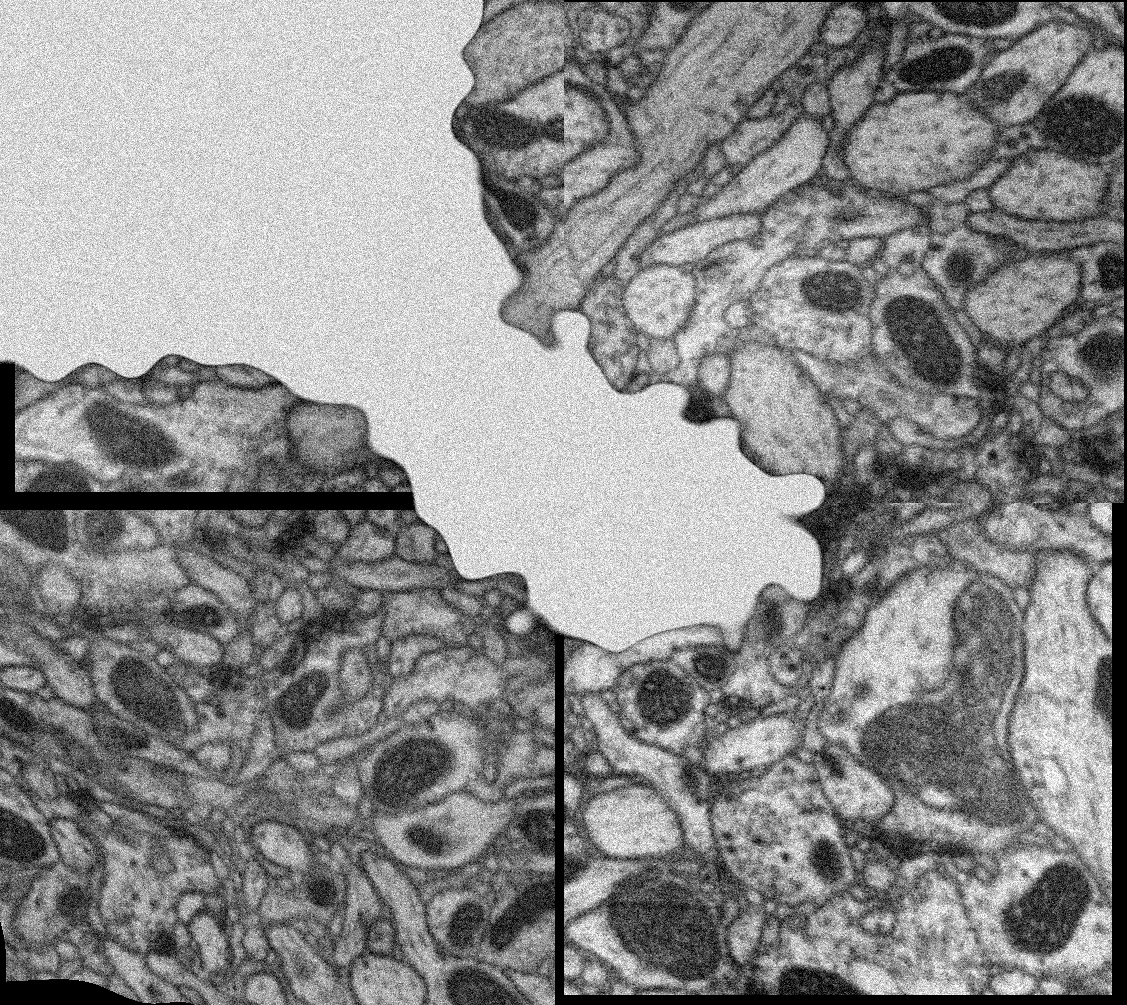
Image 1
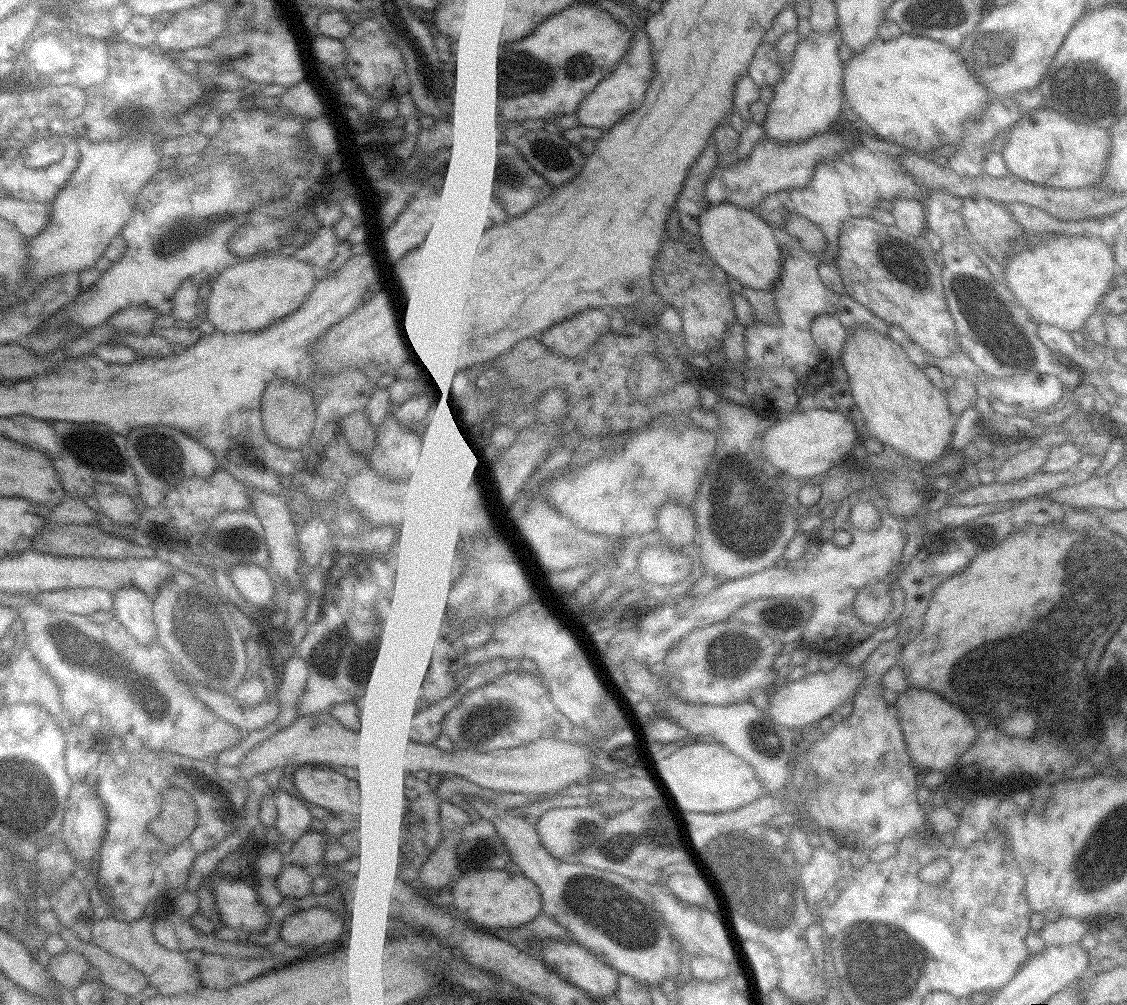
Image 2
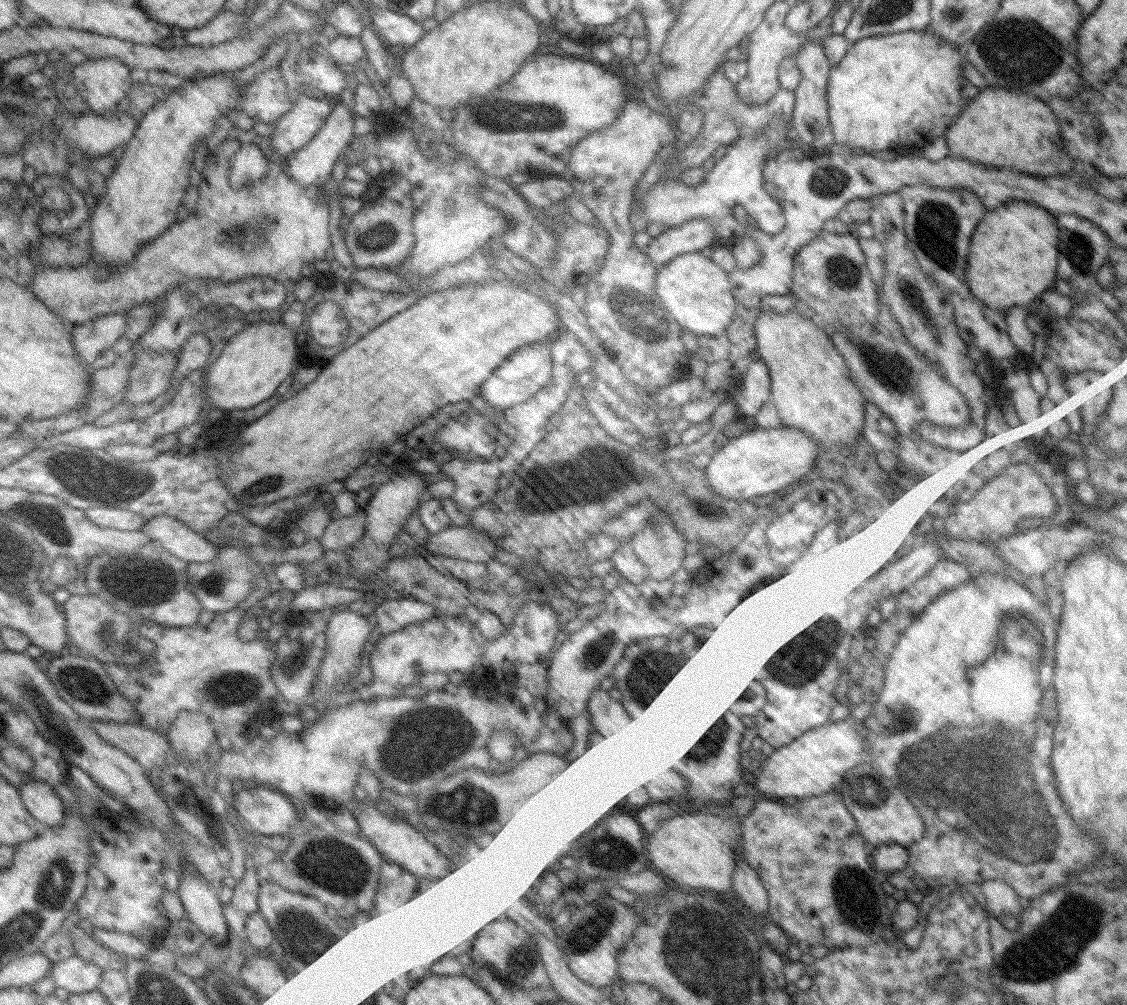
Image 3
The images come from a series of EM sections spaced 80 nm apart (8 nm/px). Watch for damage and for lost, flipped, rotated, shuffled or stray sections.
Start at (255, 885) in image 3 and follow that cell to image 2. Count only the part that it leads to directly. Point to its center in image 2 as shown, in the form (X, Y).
(293, 816)

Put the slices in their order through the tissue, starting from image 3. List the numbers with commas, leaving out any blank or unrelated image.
3, 1, 2

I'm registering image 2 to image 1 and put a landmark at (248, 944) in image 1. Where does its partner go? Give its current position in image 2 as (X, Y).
(280, 886)

